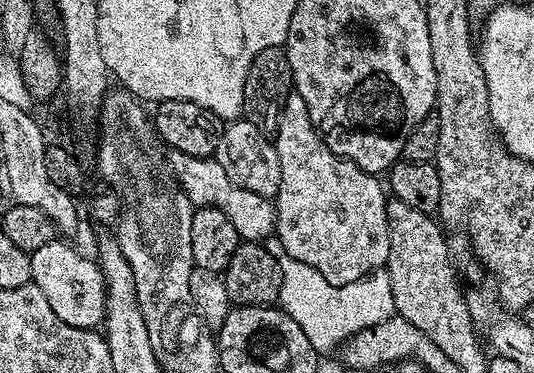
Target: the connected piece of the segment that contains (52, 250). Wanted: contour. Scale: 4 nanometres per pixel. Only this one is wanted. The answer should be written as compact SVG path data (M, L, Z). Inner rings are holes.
M56 240L30 251L33 264L31 281L41 288L41 296L49 300L49 308L53 308L53 312L57 312L65 324L86 330L102 327L107 312L107 281L103 278L103 269L94 257L86 258L78 254L67 242L70 241Z

